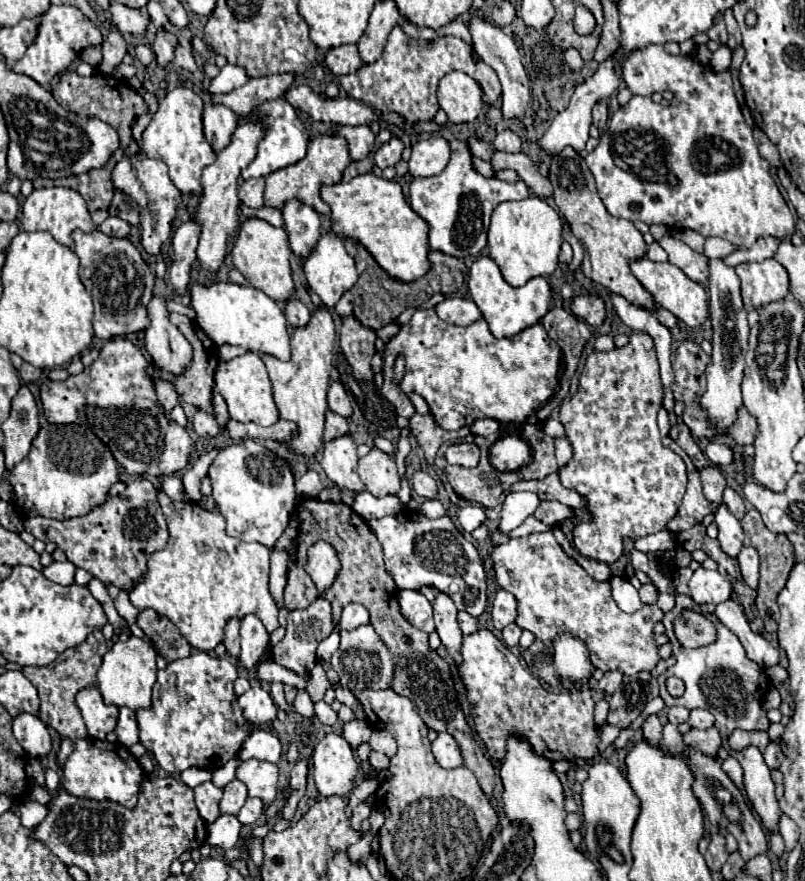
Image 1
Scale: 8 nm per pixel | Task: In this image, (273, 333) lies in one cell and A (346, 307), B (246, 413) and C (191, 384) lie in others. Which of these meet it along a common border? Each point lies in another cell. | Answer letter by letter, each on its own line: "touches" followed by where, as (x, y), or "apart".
A: apart
B: touches (254, 352)
C: touches (204, 333)

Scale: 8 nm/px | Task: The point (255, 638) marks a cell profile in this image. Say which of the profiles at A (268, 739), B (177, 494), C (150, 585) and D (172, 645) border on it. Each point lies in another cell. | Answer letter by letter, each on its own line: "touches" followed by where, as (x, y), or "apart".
A: apart
B: apart
C: touches (260, 620)
D: apart

